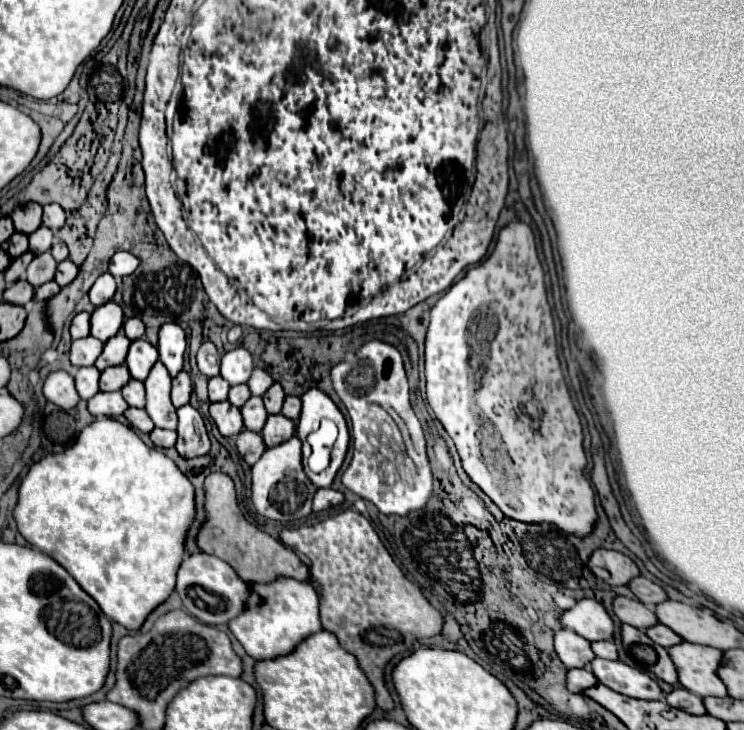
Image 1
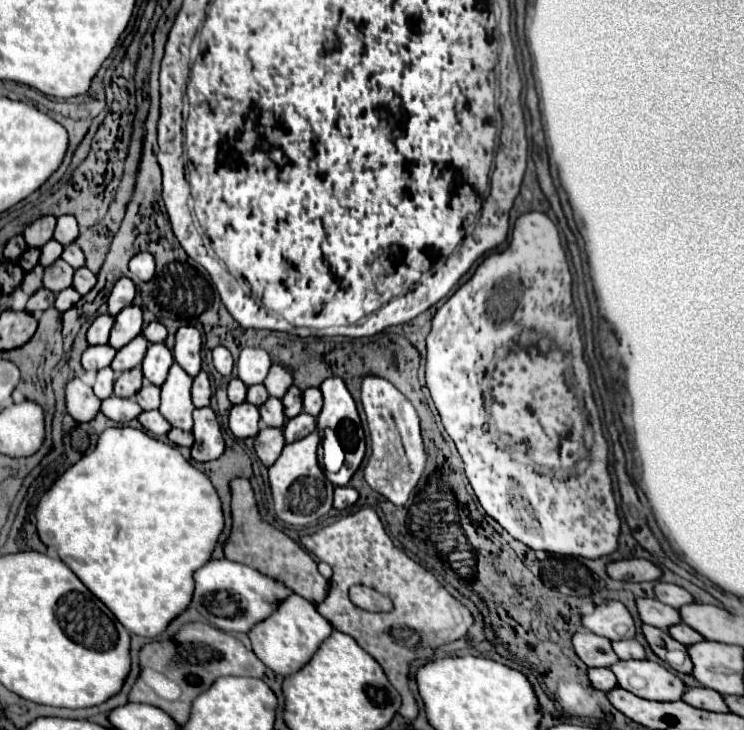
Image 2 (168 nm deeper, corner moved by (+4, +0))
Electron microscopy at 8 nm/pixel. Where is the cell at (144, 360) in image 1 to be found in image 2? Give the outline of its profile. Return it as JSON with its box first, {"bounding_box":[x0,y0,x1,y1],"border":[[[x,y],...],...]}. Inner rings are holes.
{"bounding_box":[143,344,173,386],"border":[[[151,344],[145,358],[143,358],[143,374],[149,382],[153,382],[155,386],[161,386],[167,378],[167,370],[173,364],[173,354],[165,344]]]}

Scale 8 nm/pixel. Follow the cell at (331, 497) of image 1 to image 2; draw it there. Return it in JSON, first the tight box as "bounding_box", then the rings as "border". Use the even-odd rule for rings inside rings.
{"bounding_box":[335,486,359,510],"border":[[[349,486],[335,488],[335,508],[337,510],[353,506],[357,500],[359,500],[359,492],[355,488],[349,488]]]}

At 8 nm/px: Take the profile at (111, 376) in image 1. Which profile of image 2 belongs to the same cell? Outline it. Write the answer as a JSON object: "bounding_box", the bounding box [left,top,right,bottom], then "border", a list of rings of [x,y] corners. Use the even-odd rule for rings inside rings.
{"bounding_box":[115,368,143,398],"border":[[[133,368],[119,374],[115,382],[115,394],[121,398],[131,398],[141,390],[141,386],[143,386],[143,372],[141,368]]]}

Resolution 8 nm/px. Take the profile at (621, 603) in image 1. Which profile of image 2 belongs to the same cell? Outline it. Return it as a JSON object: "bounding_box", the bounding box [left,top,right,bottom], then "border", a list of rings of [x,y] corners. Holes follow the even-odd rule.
{"bounding_box":[637,598,681,630],"border":[[[637,598],[637,608],[639,608],[639,616],[645,624],[657,626],[661,630],[667,630],[681,622],[677,608],[667,606],[655,598]]]}

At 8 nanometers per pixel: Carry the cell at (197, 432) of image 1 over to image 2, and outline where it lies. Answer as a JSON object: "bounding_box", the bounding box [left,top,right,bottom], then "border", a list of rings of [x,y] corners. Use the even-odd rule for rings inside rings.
{"bounding_box":[191,408,225,462],"border":[[[197,408],[193,412],[195,420],[195,444],[191,448],[191,456],[197,462],[209,462],[219,458],[225,452],[225,440],[221,434],[221,426],[213,408]]]}

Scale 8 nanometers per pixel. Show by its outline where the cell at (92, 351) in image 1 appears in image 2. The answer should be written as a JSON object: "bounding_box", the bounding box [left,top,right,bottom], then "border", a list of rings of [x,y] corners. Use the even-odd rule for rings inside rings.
{"bounding_box":[81,346,117,372],"border":[[[89,346],[89,348],[83,352],[81,364],[83,364],[85,370],[97,372],[99,368],[111,366],[115,354],[117,354],[117,352],[115,352],[111,346]]]}

